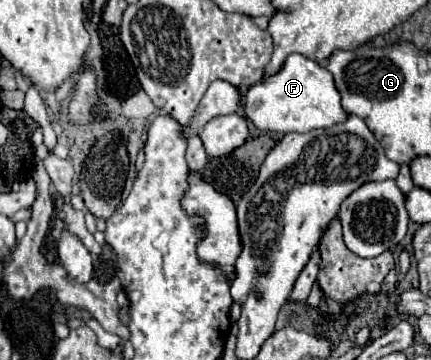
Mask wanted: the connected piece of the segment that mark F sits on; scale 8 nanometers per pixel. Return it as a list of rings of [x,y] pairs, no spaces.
[[[299,53],[289,55],[275,75],[263,75],[263,79],[247,91],[243,107],[245,117],[259,131],[271,133],[305,133],[319,127],[331,127],[347,117],[341,107],[341,97],[331,81],[331,73]]]

